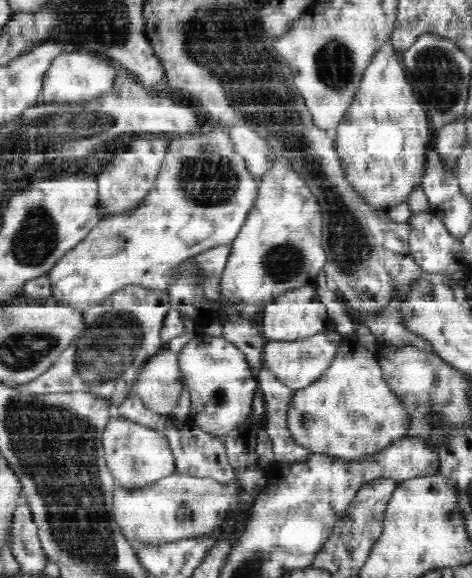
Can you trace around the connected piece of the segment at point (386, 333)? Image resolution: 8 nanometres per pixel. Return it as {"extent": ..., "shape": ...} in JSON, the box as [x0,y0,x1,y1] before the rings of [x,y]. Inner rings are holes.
{"extent":[363,280,429,350],"shape":[[[413,280],[411,284],[397,286],[392,291],[391,300],[383,308],[381,314],[365,315],[363,321],[368,330],[374,334],[376,344],[383,346],[383,342],[395,342],[395,346],[407,346],[407,342],[421,342],[418,350],[429,350],[429,344],[426,340],[419,338],[416,334],[406,329],[406,323],[402,322],[399,316],[401,304],[406,300],[406,294],[413,289],[414,284],[419,280]]]}

